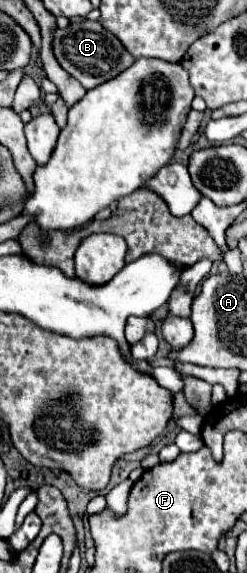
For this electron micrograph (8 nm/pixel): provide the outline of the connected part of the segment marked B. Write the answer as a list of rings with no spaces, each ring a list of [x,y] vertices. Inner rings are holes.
[[[83,20],[83,22],[71,22],[65,30],[55,28],[53,32],[53,54],[61,68],[77,78],[83,88],[91,90],[115,76],[119,76],[123,70],[127,70],[135,58],[125,50],[125,46],[115,38],[111,32],[107,32],[99,22]]]

